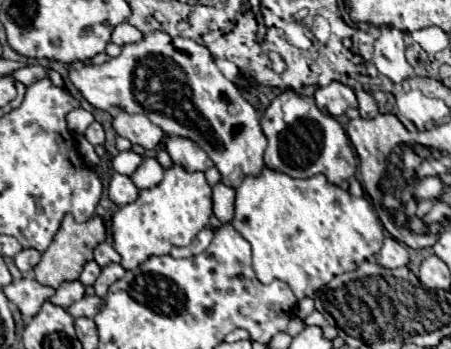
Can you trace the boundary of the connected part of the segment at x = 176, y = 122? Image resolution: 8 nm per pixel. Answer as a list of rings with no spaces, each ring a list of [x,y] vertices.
[[[154,31],[144,35],[140,43],[124,45],[118,57],[102,65],[90,63],[70,67],[68,79],[82,93],[82,97],[98,109],[108,111],[112,107],[120,107],[128,113],[144,113],[152,123],[162,127],[166,135],[180,135],[196,141],[196,145],[200,145],[210,155],[222,175],[222,183],[228,187],[236,189],[244,181],[244,177],[258,177],[264,169],[262,155],[266,149],[266,137],[260,129],[256,109],[242,97],[236,85],[220,73],[208,49],[192,39],[170,37],[168,33]]]

